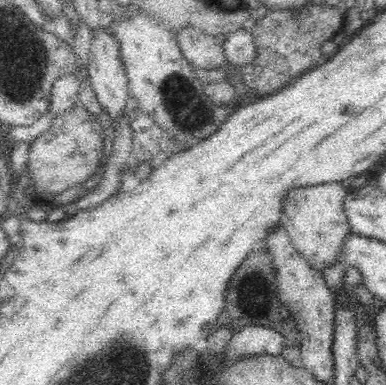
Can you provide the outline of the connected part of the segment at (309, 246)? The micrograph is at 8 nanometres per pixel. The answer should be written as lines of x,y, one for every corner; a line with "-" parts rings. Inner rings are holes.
340,181
302,186
291,189
285,197
281,224
288,231
298,253
320,271
340,257
346,234
351,232
343,208
347,194
346,187
347,183

